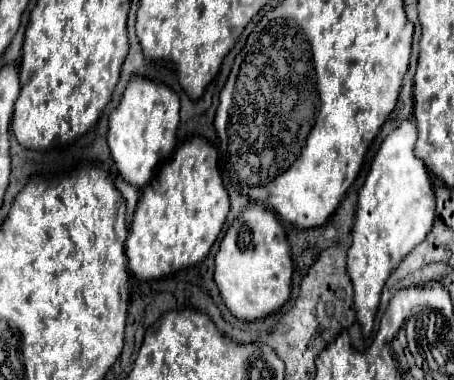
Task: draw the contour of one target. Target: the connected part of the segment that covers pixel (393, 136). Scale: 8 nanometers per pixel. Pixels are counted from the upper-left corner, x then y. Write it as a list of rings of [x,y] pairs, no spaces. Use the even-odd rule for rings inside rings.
[[[413,116],[401,122],[381,144],[373,158],[367,180],[359,192],[357,216],[353,224],[353,240],[347,256],[347,270],[353,280],[357,320],[365,336],[373,328],[383,284],[391,270],[431,232],[435,218],[435,194],[431,174],[425,164],[415,158],[417,124]]]

